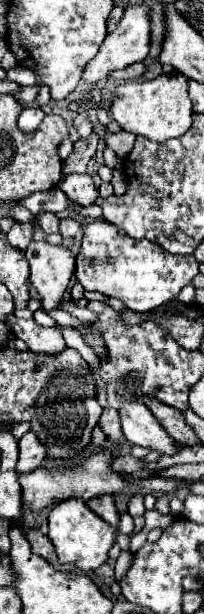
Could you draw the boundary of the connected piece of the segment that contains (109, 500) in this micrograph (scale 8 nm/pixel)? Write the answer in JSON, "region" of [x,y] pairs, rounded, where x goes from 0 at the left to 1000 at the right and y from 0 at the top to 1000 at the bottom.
{"region":[[[495,806],[495,809],[466,809],[466,813],[446,813],[436,819],[436,829],[456,832],[456,836],[475,836],[505,849],[525,849],[534,855],[554,855],[564,858],[564,871],[583,871],[583,832],[574,832],[574,826],[564,826],[564,813],[554,809],[534,809],[534,806]]]}

